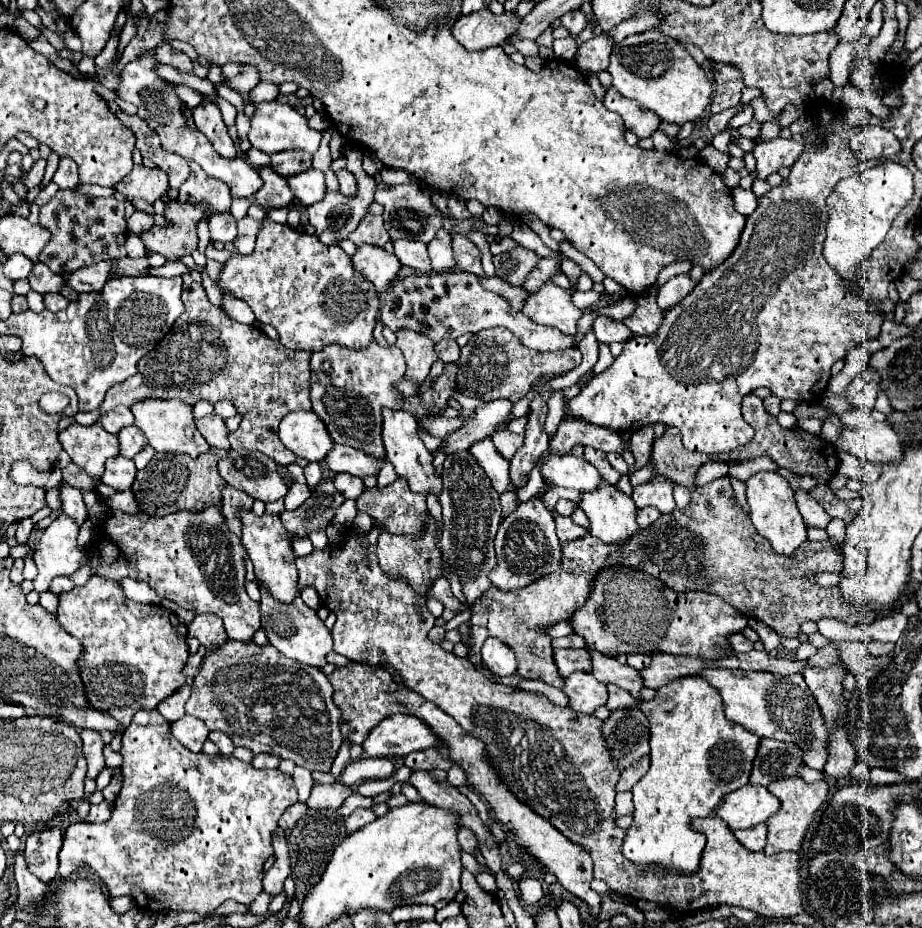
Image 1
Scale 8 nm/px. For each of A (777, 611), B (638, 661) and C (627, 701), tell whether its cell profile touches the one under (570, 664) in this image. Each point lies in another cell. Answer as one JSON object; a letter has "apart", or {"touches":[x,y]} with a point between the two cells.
{"A":{"touches":[556,665]},"B":"apart","C":"apart"}

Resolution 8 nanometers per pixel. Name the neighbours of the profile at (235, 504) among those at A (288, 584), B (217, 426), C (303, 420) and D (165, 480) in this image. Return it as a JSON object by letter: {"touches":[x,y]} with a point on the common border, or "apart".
{"A":{"touches":[240,520]},"B":"apart","C":"apart","D":{"touches":[220,494]}}

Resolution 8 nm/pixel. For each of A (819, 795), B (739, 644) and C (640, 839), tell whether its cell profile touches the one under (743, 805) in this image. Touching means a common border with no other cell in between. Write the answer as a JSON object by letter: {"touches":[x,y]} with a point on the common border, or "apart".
{"A":{"touches":[779,802]},"B":"apart","C":{"touches":[726,795]}}

